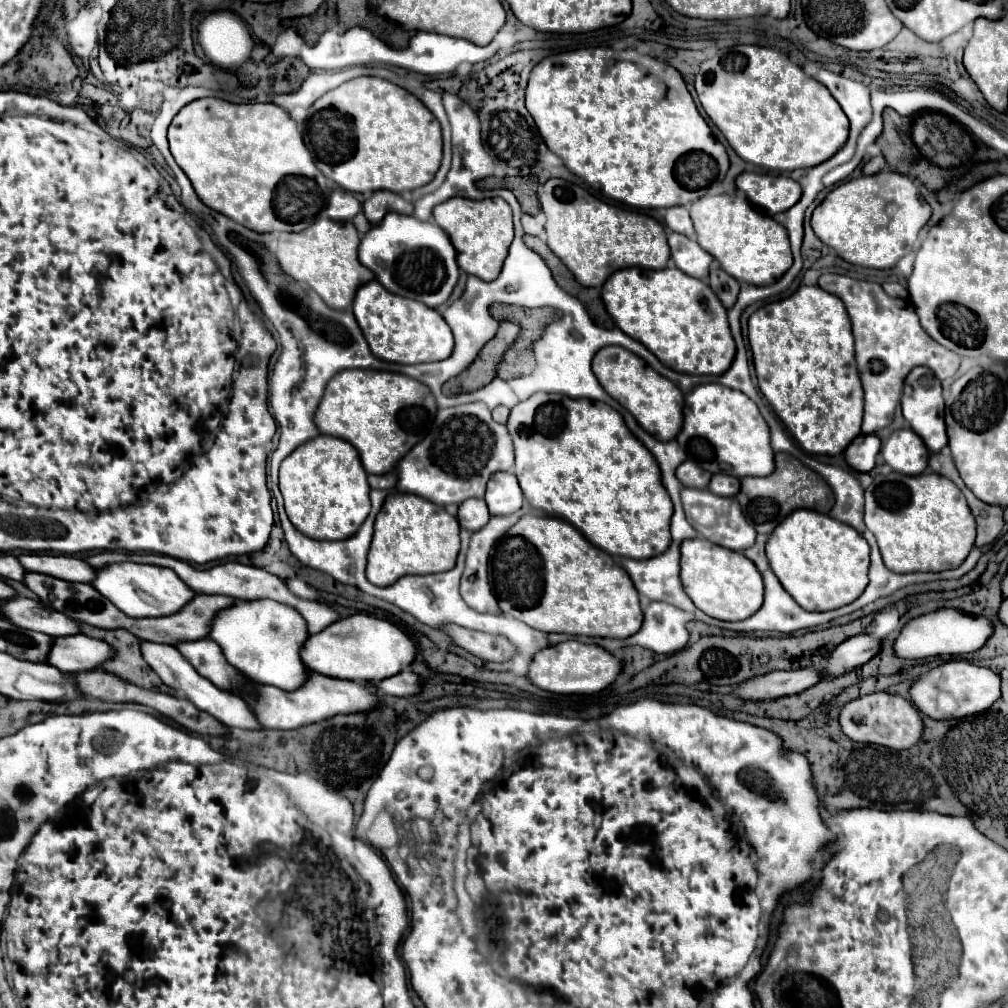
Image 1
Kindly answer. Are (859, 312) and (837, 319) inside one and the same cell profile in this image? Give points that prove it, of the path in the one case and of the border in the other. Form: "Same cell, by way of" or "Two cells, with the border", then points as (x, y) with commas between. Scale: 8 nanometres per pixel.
Two cells, with the border (818, 286), (824, 289), (824, 291), (839, 297), (850, 316), (857, 372), (860, 376), (864, 395)

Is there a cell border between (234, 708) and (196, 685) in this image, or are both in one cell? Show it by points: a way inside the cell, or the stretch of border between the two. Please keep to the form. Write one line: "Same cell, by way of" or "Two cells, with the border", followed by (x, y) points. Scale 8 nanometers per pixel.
Same cell, by way of (229, 706)

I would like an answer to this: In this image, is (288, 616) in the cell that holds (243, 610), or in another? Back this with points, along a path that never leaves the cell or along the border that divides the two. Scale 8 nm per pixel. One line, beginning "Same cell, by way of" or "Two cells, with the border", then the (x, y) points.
Same cell, by way of (283, 613)

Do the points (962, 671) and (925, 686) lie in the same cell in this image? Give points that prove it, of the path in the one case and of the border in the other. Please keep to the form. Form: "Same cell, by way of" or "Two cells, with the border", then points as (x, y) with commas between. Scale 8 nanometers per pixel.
Same cell, by way of (943, 685)

